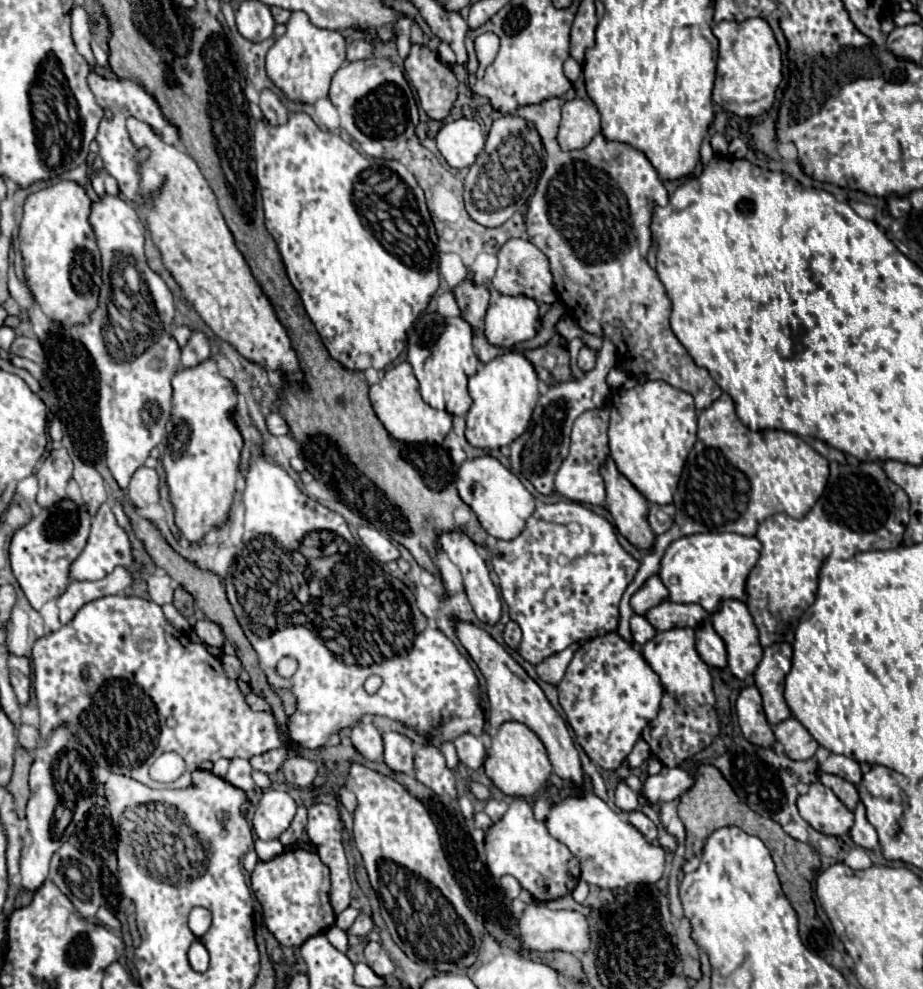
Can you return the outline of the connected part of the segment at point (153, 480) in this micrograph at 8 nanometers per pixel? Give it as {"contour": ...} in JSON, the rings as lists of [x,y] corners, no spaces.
{"contour":[[[140,466],[132,478],[130,478],[130,486],[128,486],[128,498],[134,506],[146,506],[146,504],[158,504],[158,474],[152,468]]]}

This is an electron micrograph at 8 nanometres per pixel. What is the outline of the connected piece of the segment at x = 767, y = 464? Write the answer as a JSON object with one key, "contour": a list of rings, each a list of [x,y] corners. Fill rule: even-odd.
{"contour":[[[722,394],[698,414],[698,442],[686,460],[678,494],[674,494],[674,526],[662,534],[654,544],[654,550],[642,558],[642,566],[634,582],[626,588],[620,600],[618,634],[632,642],[628,622],[634,612],[630,608],[630,598],[652,574],[658,572],[660,558],[672,540],[698,532],[736,532],[742,536],[754,536],[758,524],[776,512],[784,512],[792,518],[804,518],[824,492],[826,482],[828,460],[812,446],[808,446],[800,436],[782,430],[768,430],[764,436],[752,432],[738,420],[732,398]]]}

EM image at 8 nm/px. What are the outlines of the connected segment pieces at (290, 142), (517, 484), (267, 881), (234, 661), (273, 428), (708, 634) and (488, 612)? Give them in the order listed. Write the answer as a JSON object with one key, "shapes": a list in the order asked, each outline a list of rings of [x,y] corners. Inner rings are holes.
{"shapes":[[[[304,112],[298,114],[290,114],[290,122],[286,126],[268,126],[266,120],[258,120],[254,128],[254,160],[258,164],[258,170],[255,171],[258,178],[258,186],[262,190],[262,200],[264,200],[264,216],[266,216],[266,228],[268,232],[274,236],[278,250],[284,258],[286,270],[288,270],[288,278],[292,282],[292,286],[296,288],[296,292],[302,298],[302,304],[310,316],[310,320],[314,322],[322,342],[326,344],[330,356],[334,360],[338,360],[342,366],[350,368],[350,370],[366,370],[366,368],[376,368],[382,370],[384,366],[388,366],[390,362],[394,362],[400,352],[406,348],[406,334],[408,330],[414,326],[416,318],[420,316],[420,312],[426,310],[430,298],[434,296],[434,292],[438,290],[440,284],[440,274],[438,274],[438,236],[434,230],[434,224],[430,220],[426,202],[424,202],[424,194],[420,190],[420,186],[416,184],[416,178],[408,174],[408,170],[396,162],[396,160],[378,160],[378,158],[366,158],[360,152],[356,152],[350,144],[346,144],[340,136],[330,134],[330,132],[322,132],[314,120],[310,116],[306,116]],[[378,214],[388,214],[388,222],[392,222],[390,226],[390,234],[392,234],[392,244],[388,242],[388,248],[382,246],[382,240],[376,234],[376,224],[382,226],[380,216]]],[[[480,456],[462,464],[458,472],[458,494],[464,504],[472,508],[482,528],[500,540],[516,538],[534,512],[534,496],[526,490],[519,478],[492,456]]],[[[288,850],[268,862],[260,860],[250,876],[250,888],[262,906],[266,928],[282,946],[302,946],[310,936],[326,932],[336,920],[328,894],[330,870],[314,852]]],[[[224,654],[224,656],[222,656],[222,666],[224,666],[224,670],[226,670],[226,674],[228,674],[230,678],[238,678],[240,672],[242,672],[242,662],[240,662],[236,656]]],[[[272,412],[272,414],[266,418],[266,424],[268,424],[268,430],[270,430],[274,436],[282,436],[282,434],[288,434],[288,432],[290,432],[286,420],[284,420],[278,412]]],[[[710,620],[702,622],[696,630],[696,646],[698,654],[702,654],[702,660],[712,668],[724,668],[726,666],[726,646],[724,640],[716,634]]],[[[446,532],[440,536],[440,546],[444,548],[444,552],[450,556],[450,560],[460,568],[462,576],[464,576],[464,588],[466,588],[466,596],[478,616],[478,620],[486,622],[486,624],[496,624],[500,620],[502,614],[502,604],[500,604],[500,594],[496,590],[496,586],[490,580],[490,572],[488,566],[484,564],[484,560],[480,558],[476,544],[464,534],[464,532]]]]}

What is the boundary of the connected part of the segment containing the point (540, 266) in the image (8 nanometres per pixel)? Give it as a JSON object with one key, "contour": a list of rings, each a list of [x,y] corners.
{"contour":[[[510,238],[498,252],[498,270],[492,280],[492,286],[504,294],[504,296],[528,296],[536,300],[538,304],[554,304],[556,302],[556,290],[552,282],[550,264],[544,252],[540,252],[532,242],[522,238]]]}

